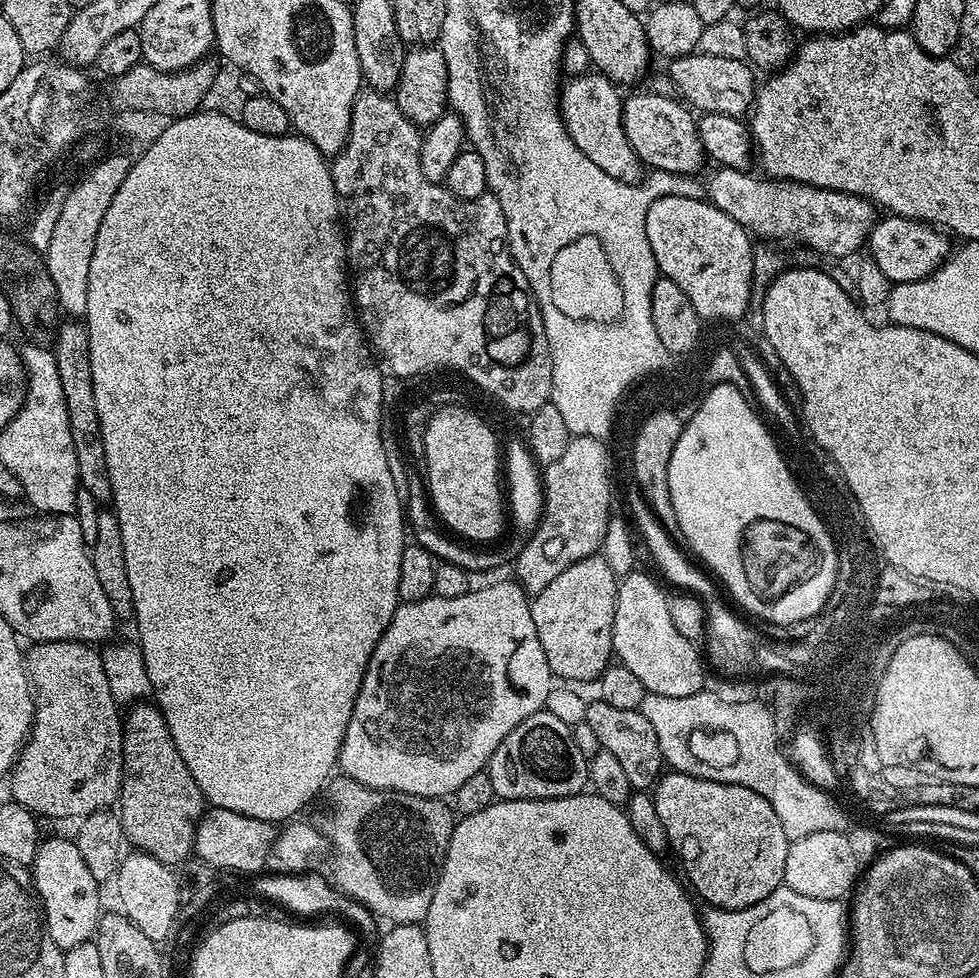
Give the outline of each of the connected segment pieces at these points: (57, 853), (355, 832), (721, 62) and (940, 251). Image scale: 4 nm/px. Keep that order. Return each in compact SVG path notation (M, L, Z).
M56 836L53 840L41 839L36 857L30 865L30 875L38 897L50 938L67 950L82 942L92 940L97 933L97 924L102 917L100 892L94 875L82 860L78 846L71 840Z
M345 775L339 779L331 781L332 793L328 796L329 802L333 804L332 817L328 820L328 840L332 843L332 856L336 859L335 887L345 896L351 896L363 904L381 921L392 920L388 922L393 925L423 925L452 837L453 813L450 808L448 813L444 805L447 803L440 798L431 800L405 792L384 792L381 788L368 788Z
M697 50L690 56L677 56L669 64L672 65L667 65L666 71L674 82L679 99L695 109L697 113L713 112L743 117L756 99L757 73L752 65L744 60L714 58L714 54L702 54Z
M888 214L877 219L868 236L866 248L867 251L872 251L871 263L876 264L882 270L882 274L886 274L889 282L898 285L918 282L935 272L953 251L954 244L951 242L953 243L949 233L934 224L923 224L921 220Z

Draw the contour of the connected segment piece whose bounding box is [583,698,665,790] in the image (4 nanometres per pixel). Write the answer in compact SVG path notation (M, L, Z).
M596 698L587 705L583 723L588 724L590 730L594 730L600 746L614 754L614 759L621 764L634 790L651 789L660 779L665 762L658 746L658 734L654 734L650 718L643 716L639 708L622 710L619 706L610 706L610 702L602 702Z

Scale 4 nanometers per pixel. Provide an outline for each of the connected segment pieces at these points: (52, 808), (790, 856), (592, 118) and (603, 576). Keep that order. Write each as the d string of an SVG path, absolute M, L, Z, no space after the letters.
M45 640L33 643L29 648L32 649L27 649L26 667L34 693L36 714L32 717L32 731L28 733L20 757L12 765L10 773L10 781L12 780L11 799L17 804L26 806L40 818L43 818L43 816L76 816L75 818L83 818L92 812L115 805L120 795L120 783L124 777L124 725L121 709L117 705L114 694L110 694L110 682L106 682L106 670L102 670L100 652L93 645L84 643L83 640Z
M840 830L835 832L815 832L814 834L806 834L806 838L791 841L786 854L784 884L790 890L794 890L798 894L806 894L810 898L843 901L845 899L844 895L848 891L851 893L857 887L858 872L856 876L856 868L858 868L858 862L854 858L853 841L851 839L847 840L842 833L843 831Z
M595 70L589 71L586 76L573 76L558 93L560 114L574 146L578 146L578 150L582 150L594 166L606 170L610 178L618 178L627 184L640 184L646 168L628 140L624 129L622 96L616 92L619 92L617 85Z
M597 554L582 558L582 562L574 562L574 566L566 566L566 570L562 570L562 574L558 574L558 578L554 578L554 582L550 582L546 586L546 590L535 593L534 599L531 601L532 617L534 618L534 630L538 630L538 642L542 642L542 650L546 654L546 662L550 666L553 677L562 679L564 682L572 682L568 680L592 680L595 681L605 668L608 667L613 659L612 651L612 631L614 630L614 610L616 609L616 590L618 587L618 576L615 576L613 565L604 561L603 555Z

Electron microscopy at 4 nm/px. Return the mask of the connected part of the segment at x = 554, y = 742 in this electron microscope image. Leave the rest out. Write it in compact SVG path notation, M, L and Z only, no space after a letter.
M541 710L518 722L518 726L514 726L514 730L502 738L498 750L494 750L488 759L486 771L501 800L557 800L563 796L578 796L585 791L588 784L588 757L574 743L571 727L554 714Z

